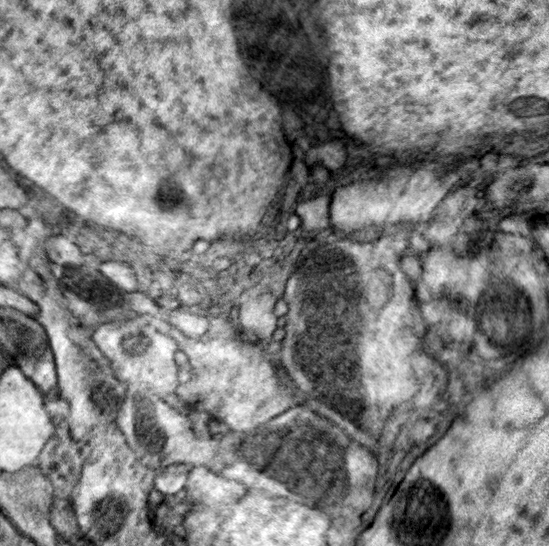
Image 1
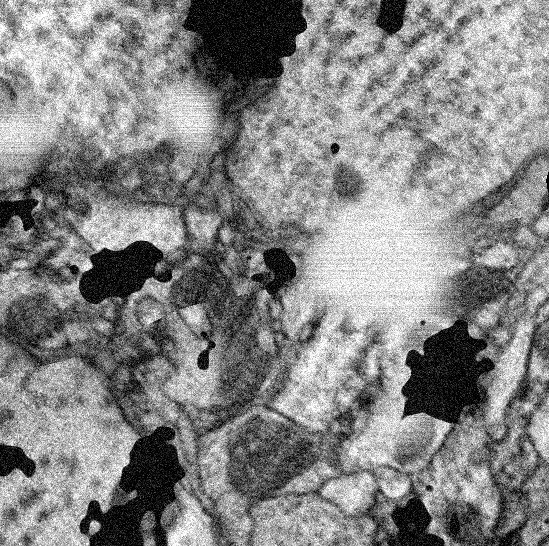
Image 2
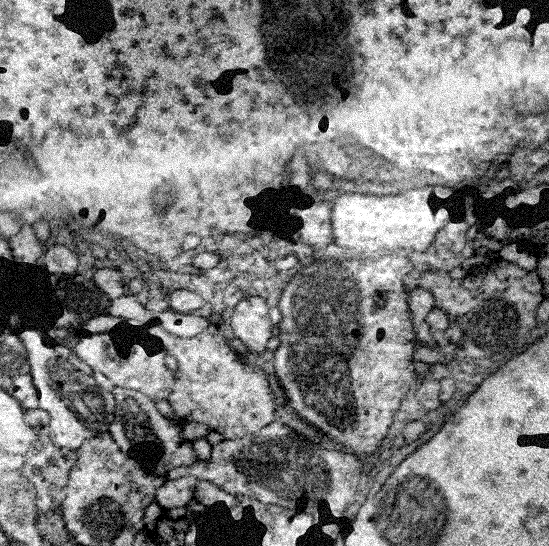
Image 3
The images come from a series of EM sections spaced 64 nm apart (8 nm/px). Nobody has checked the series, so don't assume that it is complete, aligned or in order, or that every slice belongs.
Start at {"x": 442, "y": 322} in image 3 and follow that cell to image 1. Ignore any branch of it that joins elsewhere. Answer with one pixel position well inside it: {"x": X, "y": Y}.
{"x": 436, "y": 311}

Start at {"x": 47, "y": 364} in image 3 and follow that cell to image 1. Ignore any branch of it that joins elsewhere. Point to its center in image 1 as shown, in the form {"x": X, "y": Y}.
{"x": 91, "y": 398}

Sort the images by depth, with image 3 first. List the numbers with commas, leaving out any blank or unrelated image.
3, 1, 2

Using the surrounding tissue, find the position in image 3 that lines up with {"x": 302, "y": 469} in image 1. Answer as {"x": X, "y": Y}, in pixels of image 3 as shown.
{"x": 289, "y": 475}

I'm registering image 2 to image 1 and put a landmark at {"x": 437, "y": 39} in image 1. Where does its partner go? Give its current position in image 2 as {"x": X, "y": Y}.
{"x": 86, "y": 11}

